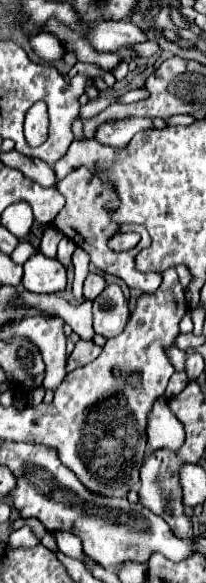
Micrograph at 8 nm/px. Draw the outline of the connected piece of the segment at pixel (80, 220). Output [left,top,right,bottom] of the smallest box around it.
[53,168,161,294]

